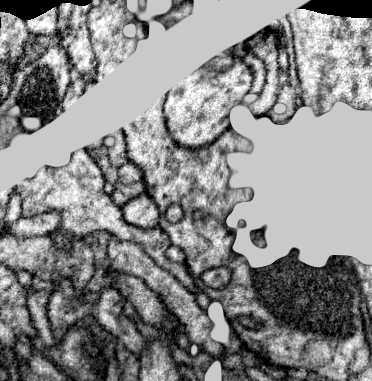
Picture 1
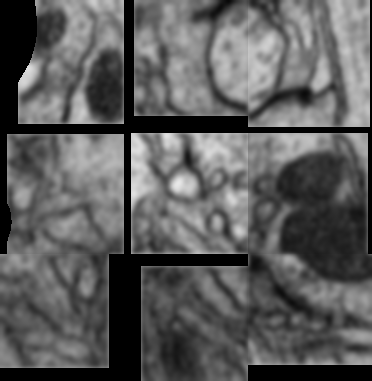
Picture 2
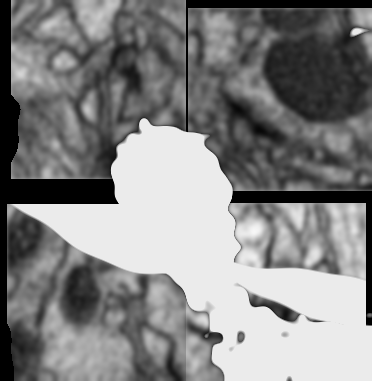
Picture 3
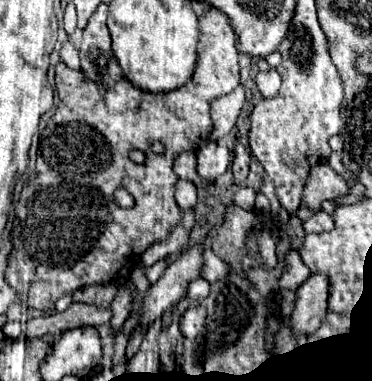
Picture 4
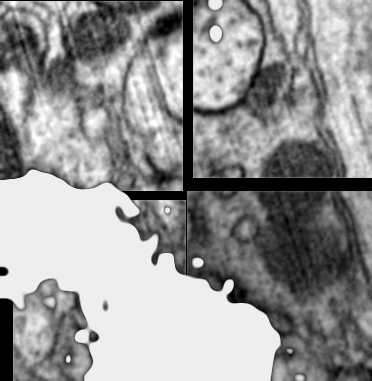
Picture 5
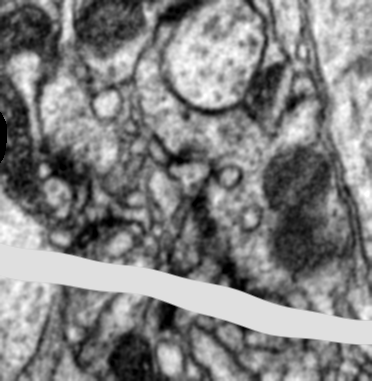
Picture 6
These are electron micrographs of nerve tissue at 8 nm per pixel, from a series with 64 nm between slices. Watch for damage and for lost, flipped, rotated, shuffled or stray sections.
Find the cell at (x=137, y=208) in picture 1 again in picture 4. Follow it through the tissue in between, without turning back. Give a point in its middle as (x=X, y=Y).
(x=212, y=158)

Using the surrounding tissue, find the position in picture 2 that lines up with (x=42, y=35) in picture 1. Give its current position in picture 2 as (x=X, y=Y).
(x=109, y=23)

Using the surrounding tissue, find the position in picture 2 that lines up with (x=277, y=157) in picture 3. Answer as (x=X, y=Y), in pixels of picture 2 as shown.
(x=295, y=322)

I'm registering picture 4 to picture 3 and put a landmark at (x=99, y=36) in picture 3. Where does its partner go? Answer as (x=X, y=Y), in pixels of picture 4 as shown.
(x=287, y=198)

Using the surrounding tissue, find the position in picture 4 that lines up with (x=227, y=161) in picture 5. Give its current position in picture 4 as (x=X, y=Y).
(x=145, y=142)

